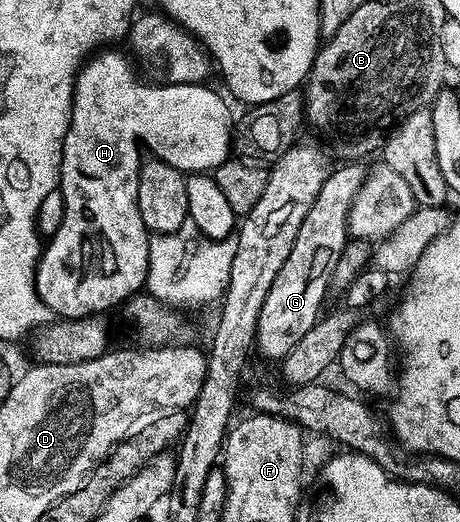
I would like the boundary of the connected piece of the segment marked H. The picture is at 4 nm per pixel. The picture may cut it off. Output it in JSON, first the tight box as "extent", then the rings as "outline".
{"extent":[36,47,232,319],"outline":[[[108,47],[88,57],[81,66],[80,72],[76,76],[76,85],[73,87],[72,116],[66,131],[63,161],[60,164],[60,184],[58,186],[65,201],[65,215],[57,233],[47,238],[40,255],[40,264],[36,266],[36,290],[38,295],[44,300],[44,305],[60,319],[79,319],[103,314],[105,312],[103,309],[108,309],[111,305],[123,306],[128,298],[136,296],[145,288],[150,234],[147,227],[142,223],[142,215],[138,211],[138,183],[140,182],[140,167],[142,164],[140,141],[145,141],[152,149],[172,149],[173,155],[171,154],[171,156],[173,158],[204,157],[204,165],[208,168],[208,171],[215,171],[222,162],[229,160],[231,154],[228,152],[232,149],[232,113],[228,110],[227,103],[214,90],[207,89],[209,86],[204,83],[198,85],[151,83],[152,85],[147,85],[136,74],[137,66],[127,56],[124,58],[116,49],[118,48]]]}

